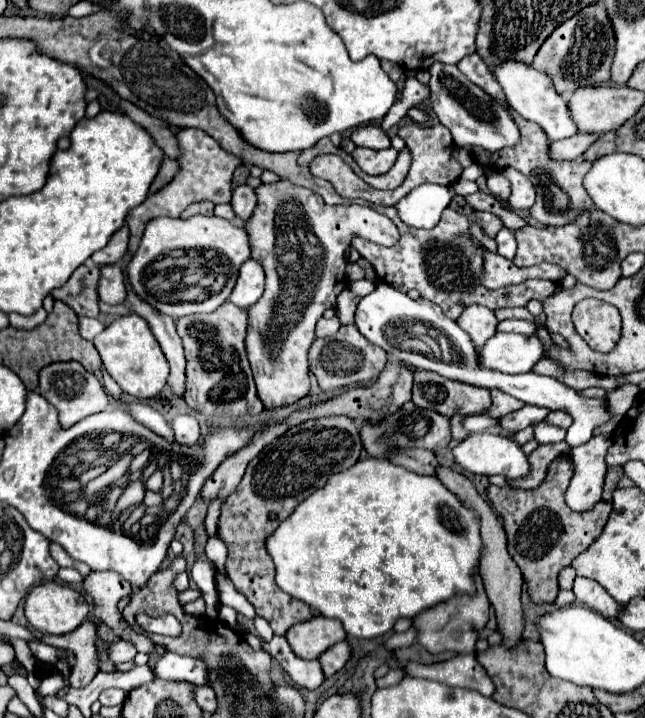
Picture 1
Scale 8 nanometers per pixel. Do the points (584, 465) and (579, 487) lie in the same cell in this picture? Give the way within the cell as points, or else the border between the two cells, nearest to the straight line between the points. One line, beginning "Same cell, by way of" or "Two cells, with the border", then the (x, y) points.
Same cell, by way of (584, 476)

